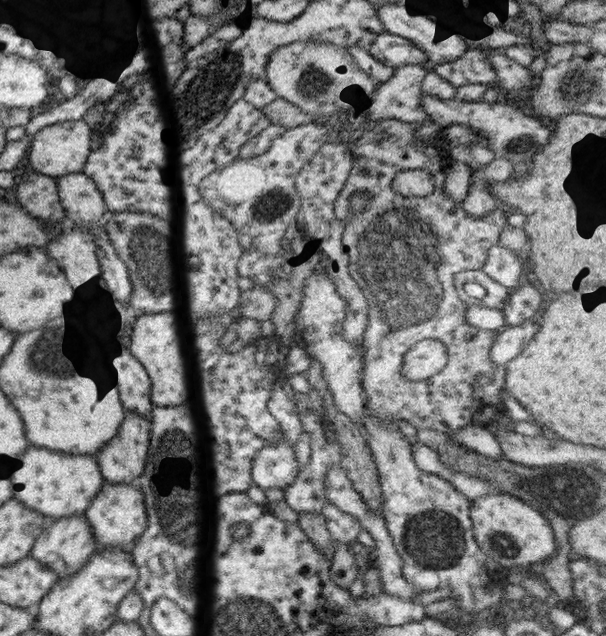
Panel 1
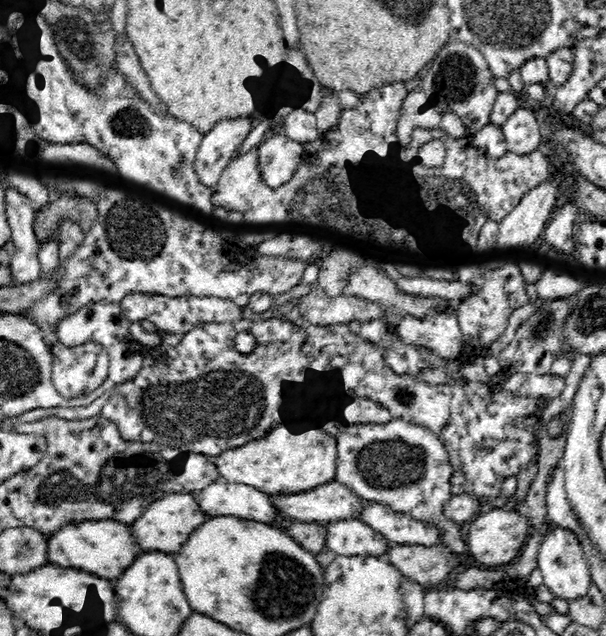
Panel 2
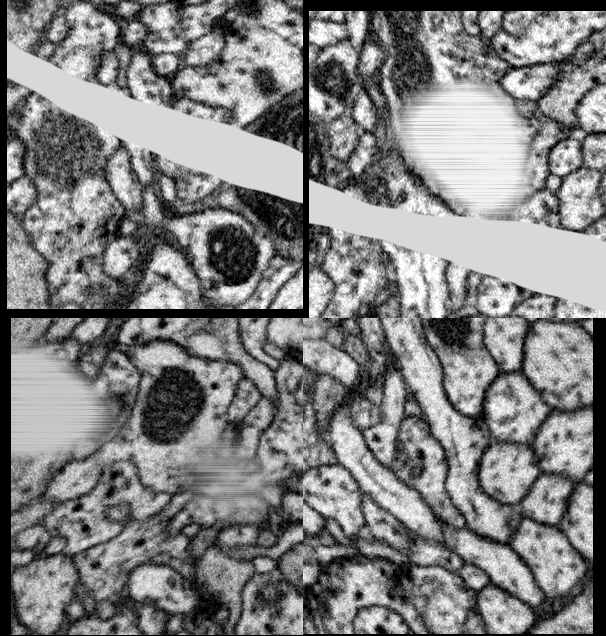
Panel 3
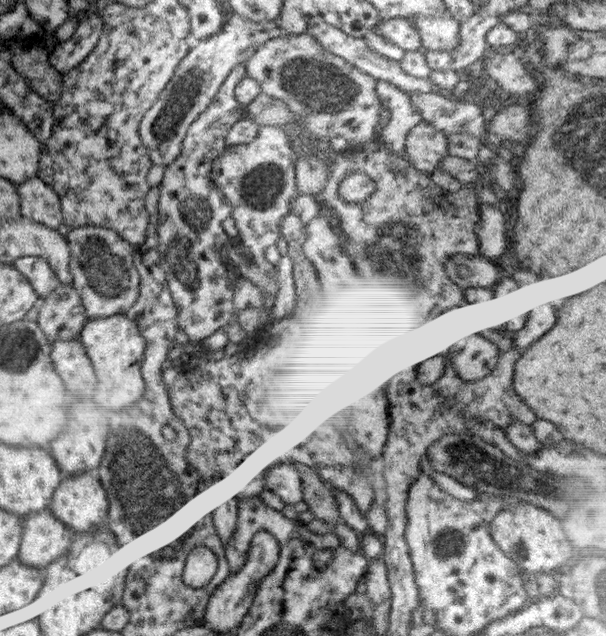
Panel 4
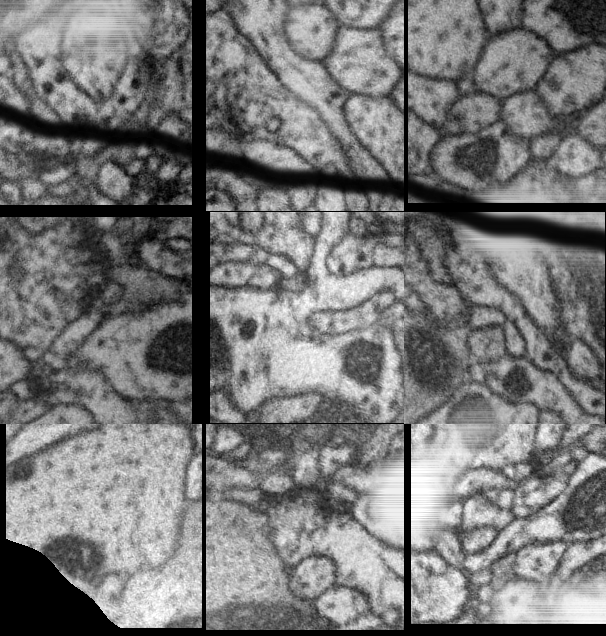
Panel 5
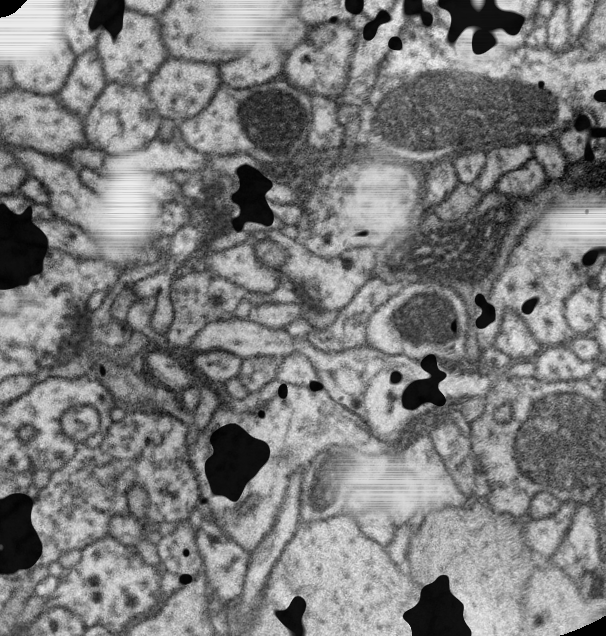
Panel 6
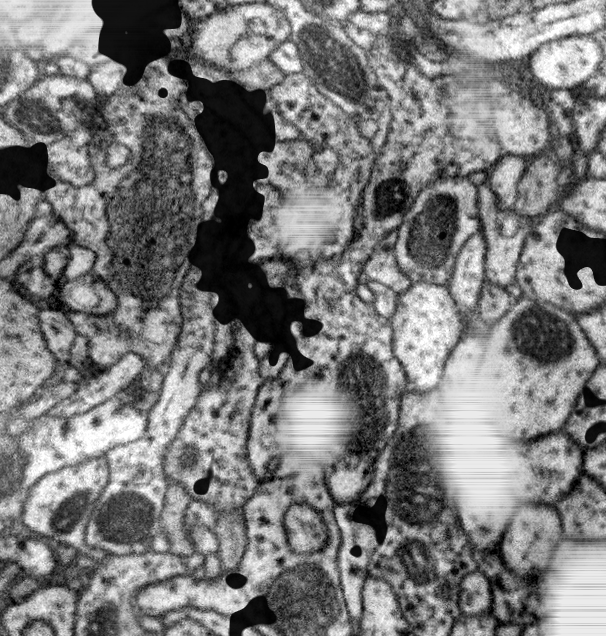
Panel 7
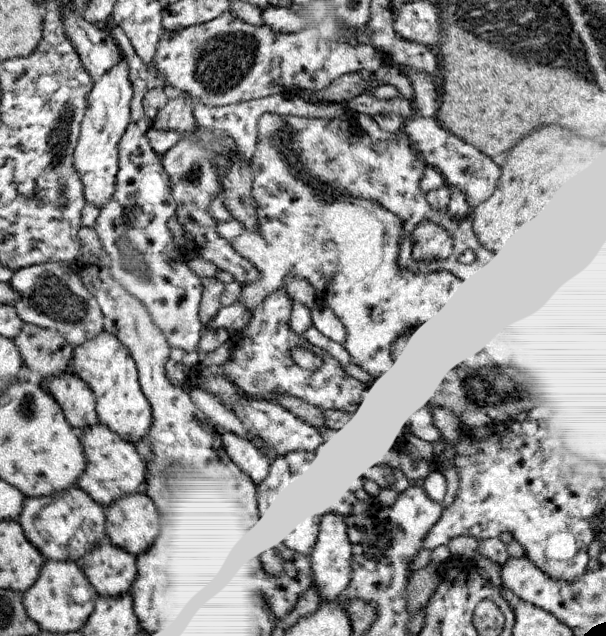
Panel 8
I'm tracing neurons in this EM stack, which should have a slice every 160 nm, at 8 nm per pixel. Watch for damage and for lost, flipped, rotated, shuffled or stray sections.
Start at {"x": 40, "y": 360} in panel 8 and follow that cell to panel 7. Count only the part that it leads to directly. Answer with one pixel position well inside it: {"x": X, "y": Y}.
{"x": 495, "y": 301}

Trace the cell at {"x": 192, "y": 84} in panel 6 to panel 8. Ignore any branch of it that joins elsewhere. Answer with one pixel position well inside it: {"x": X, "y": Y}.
{"x": 113, "y": 469}

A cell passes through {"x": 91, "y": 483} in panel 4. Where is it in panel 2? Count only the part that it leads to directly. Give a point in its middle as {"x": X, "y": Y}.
{"x": 106, "y": 548}

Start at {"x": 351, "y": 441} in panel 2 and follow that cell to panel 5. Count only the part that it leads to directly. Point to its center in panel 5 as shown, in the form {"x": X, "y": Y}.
{"x": 494, "y": 155}

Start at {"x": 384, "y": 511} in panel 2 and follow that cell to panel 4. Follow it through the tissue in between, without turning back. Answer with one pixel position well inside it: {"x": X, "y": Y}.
{"x": 37, "y": 202}

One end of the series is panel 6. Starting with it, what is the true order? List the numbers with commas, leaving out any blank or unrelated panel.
6, 3, 5, 8, 4, 1, 7, 2

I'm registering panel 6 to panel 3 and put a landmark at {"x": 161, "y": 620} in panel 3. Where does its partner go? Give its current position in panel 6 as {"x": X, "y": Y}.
{"x": 96, "y": 534}

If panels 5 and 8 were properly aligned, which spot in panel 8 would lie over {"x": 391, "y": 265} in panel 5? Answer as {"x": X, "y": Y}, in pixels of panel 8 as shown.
{"x": 212, "y": 244}

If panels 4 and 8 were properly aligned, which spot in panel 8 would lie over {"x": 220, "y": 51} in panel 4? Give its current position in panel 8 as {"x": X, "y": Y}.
{"x": 117, "y": 69}

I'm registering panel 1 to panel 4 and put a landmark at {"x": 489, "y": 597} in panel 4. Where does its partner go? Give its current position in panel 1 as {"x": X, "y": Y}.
{"x": 471, "y": 597}

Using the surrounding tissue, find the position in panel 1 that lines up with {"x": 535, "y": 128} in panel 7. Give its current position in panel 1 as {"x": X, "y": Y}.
{"x": 50, "y": 158}

